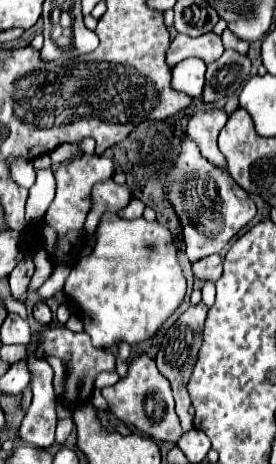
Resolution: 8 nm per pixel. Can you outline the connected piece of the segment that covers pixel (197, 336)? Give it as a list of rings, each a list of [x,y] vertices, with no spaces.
[[[203,303],[199,305],[191,305],[177,321],[175,325],[165,333],[163,341],[161,341],[161,349],[157,353],[157,369],[161,371],[163,377],[169,379],[171,383],[171,389],[173,389],[173,397],[175,397],[175,405],[177,405],[177,415],[179,415],[179,421],[181,421],[181,429],[183,433],[187,433],[191,427],[193,427],[193,417],[189,415],[189,393],[187,393],[187,383],[189,383],[189,377],[191,377],[191,371],[193,371],[193,365],[197,361],[197,351],[201,347],[201,341],[203,341],[203,323],[205,323],[205,317],[207,317],[207,307]]]

